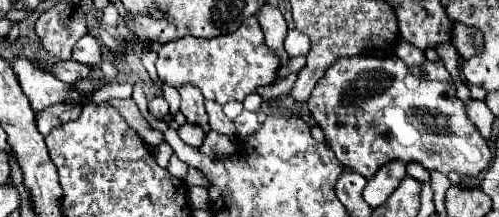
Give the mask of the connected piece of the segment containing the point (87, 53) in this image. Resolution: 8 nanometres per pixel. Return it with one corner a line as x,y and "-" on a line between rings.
85,35
77,41
77,45
73,47
73,61
77,63
83,63
83,65
99,65
101,63
101,45
97,43
95,37
91,35

